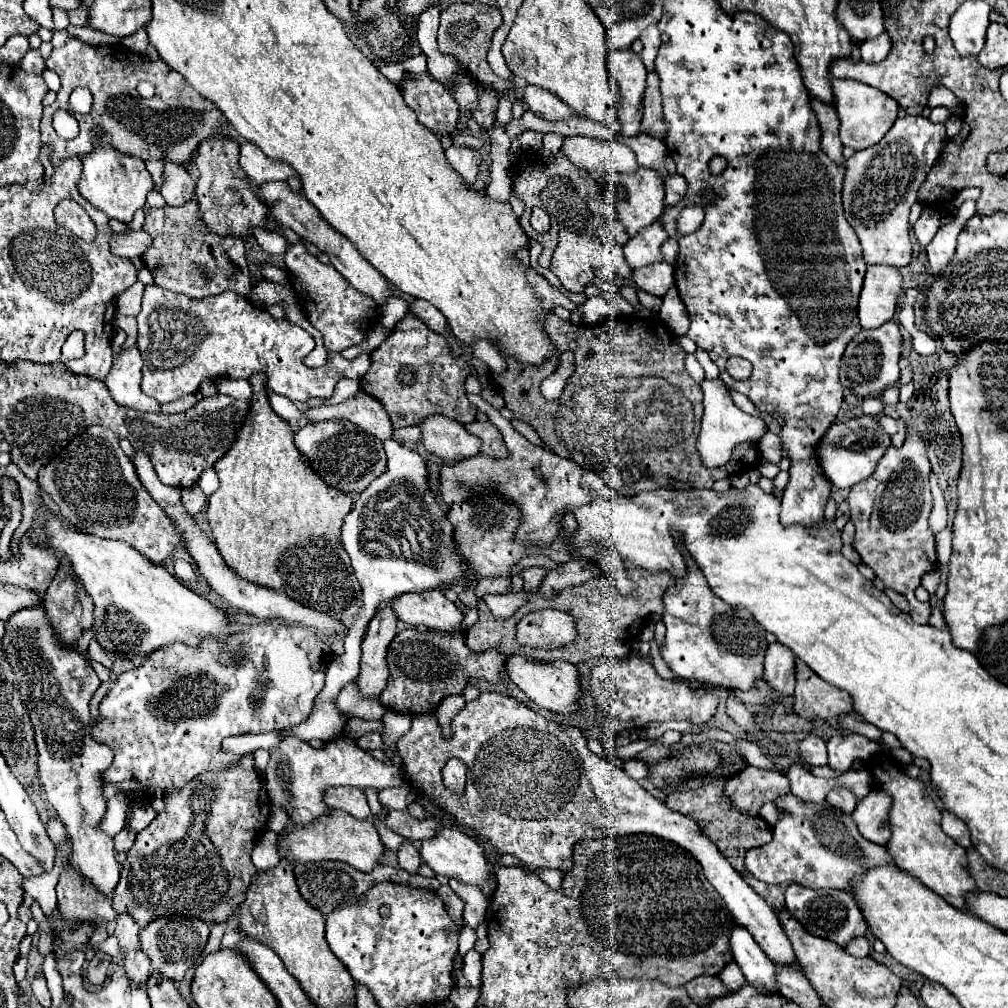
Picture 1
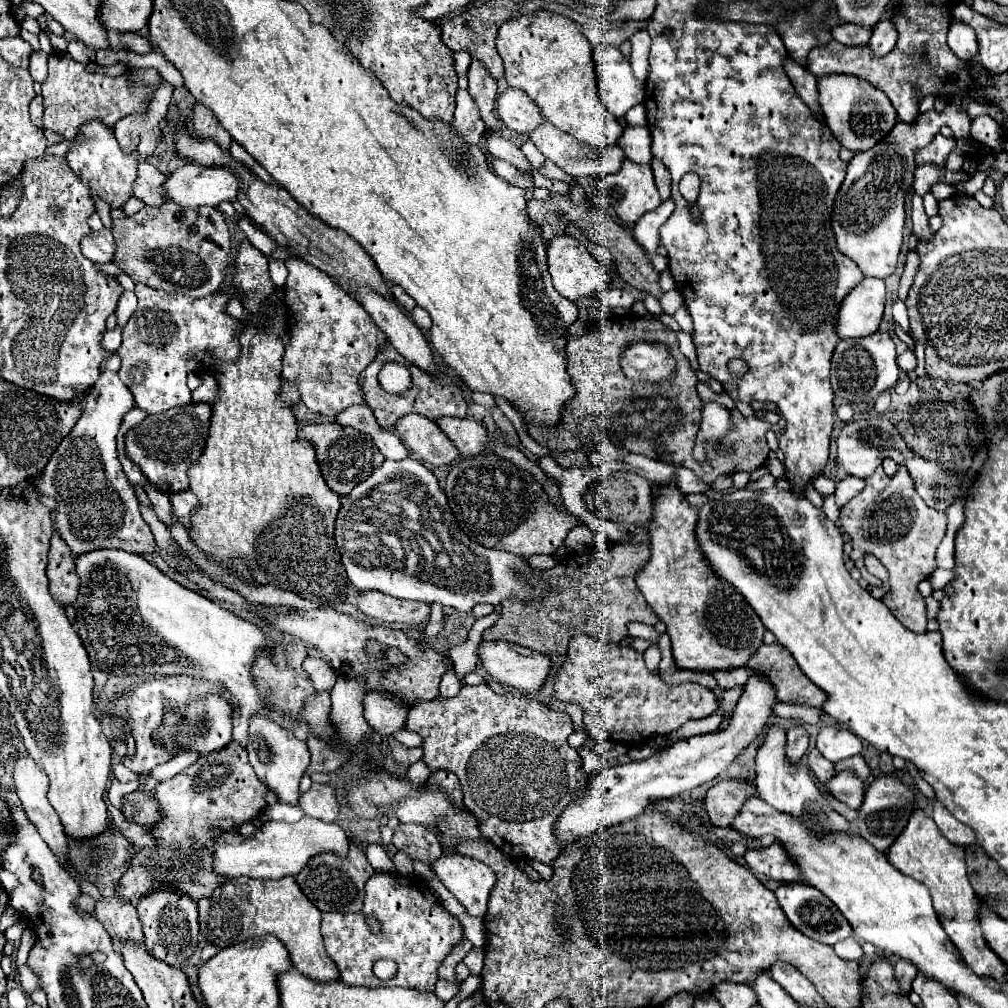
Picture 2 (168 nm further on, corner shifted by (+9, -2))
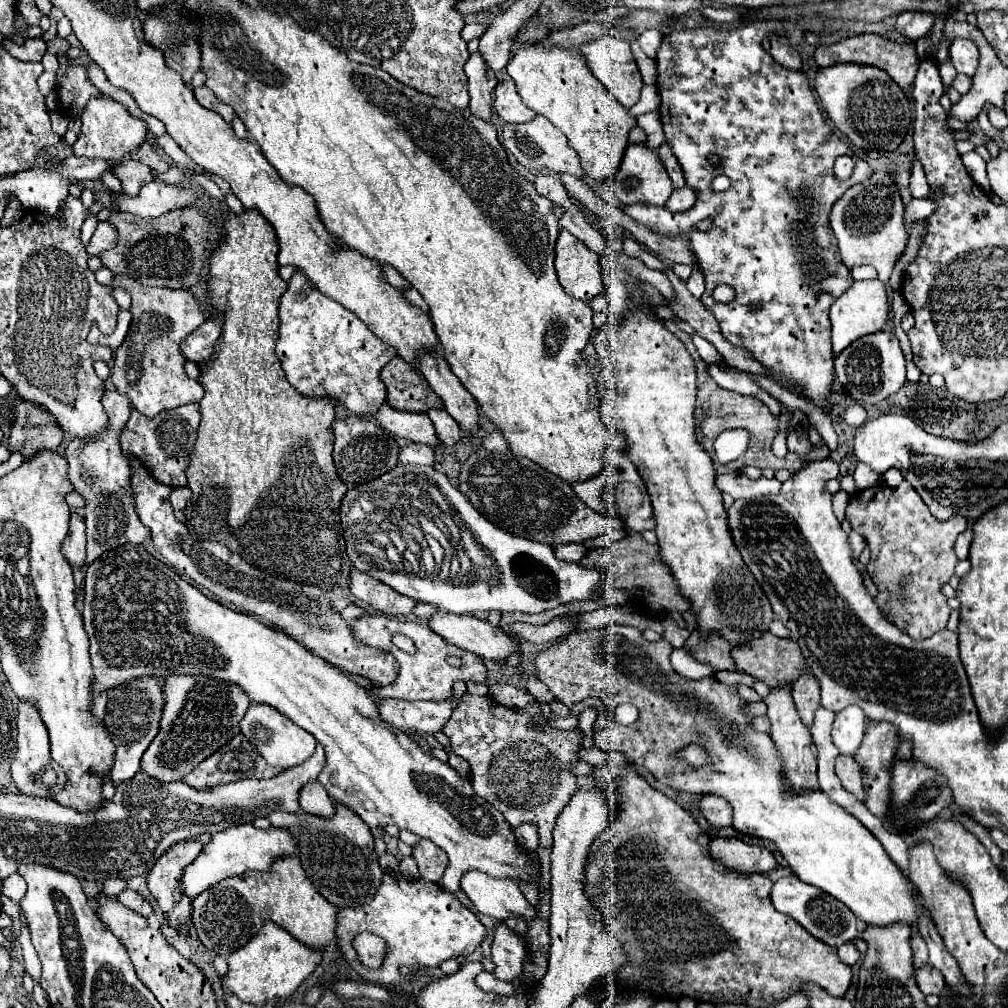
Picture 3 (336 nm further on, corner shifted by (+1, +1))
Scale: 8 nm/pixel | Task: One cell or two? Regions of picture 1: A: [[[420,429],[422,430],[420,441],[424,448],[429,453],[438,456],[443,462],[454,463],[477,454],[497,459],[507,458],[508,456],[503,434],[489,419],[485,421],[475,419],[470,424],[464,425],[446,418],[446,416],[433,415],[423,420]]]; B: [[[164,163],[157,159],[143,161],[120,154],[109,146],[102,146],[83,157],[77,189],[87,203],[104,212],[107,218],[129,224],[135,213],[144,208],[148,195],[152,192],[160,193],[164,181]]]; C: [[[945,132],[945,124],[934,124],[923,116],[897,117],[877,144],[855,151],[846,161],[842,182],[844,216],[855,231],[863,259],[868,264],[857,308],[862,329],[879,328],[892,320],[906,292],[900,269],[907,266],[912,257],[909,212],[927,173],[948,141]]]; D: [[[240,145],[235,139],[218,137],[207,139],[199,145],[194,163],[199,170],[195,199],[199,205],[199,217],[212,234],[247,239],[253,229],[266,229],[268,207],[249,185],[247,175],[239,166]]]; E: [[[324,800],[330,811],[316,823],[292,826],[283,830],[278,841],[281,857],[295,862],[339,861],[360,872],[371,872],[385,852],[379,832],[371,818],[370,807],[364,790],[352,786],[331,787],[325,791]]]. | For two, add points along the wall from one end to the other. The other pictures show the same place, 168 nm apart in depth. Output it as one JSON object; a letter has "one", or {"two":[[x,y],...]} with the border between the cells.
{"A":{"two":[[465,425],[464,427],[469,432],[480,439],[480,453]]},"B":{"two":[[145,161],[144,166],[151,177],[154,191]]},"C":{"two":[[868,265],[885,263],[899,269]]},"D":"one","E":{"two":[[330,809],[343,809],[359,819],[370,818]]}}

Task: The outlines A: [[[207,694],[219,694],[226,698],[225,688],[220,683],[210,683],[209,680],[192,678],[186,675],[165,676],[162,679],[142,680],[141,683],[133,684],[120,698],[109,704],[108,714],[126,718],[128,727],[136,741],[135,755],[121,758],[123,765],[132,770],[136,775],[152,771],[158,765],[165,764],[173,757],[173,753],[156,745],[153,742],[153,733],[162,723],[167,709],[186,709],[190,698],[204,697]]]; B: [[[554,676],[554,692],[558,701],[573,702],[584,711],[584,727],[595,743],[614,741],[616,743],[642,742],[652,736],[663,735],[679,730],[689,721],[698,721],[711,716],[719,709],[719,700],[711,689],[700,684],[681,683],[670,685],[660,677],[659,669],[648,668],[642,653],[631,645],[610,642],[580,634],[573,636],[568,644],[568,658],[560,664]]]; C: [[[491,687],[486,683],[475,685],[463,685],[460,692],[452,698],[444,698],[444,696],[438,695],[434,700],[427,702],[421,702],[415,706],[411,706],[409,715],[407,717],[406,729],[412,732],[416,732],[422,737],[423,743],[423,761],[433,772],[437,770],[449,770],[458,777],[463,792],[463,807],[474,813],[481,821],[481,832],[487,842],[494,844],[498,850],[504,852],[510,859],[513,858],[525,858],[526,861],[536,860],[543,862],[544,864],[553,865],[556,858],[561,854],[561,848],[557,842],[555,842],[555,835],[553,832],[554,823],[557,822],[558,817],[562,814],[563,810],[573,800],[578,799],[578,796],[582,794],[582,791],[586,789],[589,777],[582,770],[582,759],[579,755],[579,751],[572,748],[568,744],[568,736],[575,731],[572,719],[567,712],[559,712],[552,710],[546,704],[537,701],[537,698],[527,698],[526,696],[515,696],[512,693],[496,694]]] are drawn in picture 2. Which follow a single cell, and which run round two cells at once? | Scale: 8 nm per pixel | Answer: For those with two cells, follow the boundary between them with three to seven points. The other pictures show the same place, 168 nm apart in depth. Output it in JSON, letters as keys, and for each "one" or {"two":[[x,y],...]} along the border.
{"A":"one","B":"one","C":"one"}

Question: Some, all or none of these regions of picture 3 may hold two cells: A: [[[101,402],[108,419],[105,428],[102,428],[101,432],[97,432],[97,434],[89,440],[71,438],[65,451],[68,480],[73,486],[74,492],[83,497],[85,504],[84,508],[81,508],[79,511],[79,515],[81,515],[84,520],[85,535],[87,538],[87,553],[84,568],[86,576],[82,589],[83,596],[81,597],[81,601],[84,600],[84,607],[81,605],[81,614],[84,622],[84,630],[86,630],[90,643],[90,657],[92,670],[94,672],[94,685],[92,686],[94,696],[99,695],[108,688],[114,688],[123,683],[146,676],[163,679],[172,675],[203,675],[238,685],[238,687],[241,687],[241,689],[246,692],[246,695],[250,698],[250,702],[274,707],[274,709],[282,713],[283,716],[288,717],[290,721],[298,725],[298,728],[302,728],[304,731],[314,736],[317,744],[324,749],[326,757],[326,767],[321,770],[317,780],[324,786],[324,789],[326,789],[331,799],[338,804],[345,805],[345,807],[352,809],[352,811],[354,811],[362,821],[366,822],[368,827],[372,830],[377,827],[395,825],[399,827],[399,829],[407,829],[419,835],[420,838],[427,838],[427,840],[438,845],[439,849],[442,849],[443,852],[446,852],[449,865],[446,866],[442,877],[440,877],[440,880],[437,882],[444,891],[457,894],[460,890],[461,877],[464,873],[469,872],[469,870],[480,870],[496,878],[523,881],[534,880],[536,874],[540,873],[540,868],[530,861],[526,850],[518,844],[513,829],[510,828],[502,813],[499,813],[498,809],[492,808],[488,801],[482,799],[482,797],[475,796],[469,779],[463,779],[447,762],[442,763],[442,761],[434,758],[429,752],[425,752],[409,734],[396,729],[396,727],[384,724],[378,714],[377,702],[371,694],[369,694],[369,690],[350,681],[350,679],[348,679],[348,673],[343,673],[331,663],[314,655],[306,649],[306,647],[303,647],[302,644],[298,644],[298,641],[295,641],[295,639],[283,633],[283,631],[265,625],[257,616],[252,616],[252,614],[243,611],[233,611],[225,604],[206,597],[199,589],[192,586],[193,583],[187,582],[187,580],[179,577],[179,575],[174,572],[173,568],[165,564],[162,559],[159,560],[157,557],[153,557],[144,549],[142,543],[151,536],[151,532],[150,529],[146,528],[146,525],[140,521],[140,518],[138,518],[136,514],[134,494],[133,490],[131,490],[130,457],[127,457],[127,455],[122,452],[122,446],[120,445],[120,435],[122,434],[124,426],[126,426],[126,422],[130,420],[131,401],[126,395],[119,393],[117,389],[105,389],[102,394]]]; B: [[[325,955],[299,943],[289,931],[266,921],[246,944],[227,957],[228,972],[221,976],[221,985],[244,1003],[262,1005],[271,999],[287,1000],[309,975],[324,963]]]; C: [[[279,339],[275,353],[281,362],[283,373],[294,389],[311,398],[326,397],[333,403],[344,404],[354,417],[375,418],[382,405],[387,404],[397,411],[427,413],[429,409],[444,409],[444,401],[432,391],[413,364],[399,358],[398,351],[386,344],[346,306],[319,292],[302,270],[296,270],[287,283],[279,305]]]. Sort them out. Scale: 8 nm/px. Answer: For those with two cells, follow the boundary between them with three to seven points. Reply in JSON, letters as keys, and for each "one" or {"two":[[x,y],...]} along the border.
{"A":{"two":[[141,544],[125,542],[108,549],[102,552],[85,568]]},"B":"one","C":{"two":[[397,356],[378,374],[386,390],[385,403]]}}

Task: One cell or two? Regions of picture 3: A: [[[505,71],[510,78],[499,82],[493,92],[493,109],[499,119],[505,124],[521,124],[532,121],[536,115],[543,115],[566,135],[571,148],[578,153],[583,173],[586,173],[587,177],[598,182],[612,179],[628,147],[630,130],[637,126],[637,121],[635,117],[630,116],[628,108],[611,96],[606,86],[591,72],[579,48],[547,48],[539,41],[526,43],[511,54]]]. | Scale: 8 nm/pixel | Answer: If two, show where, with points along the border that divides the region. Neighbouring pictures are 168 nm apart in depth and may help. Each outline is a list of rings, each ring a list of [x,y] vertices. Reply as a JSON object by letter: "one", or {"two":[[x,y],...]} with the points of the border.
{"A":{"two":[[511,77],[523,102],[537,114]]}}

